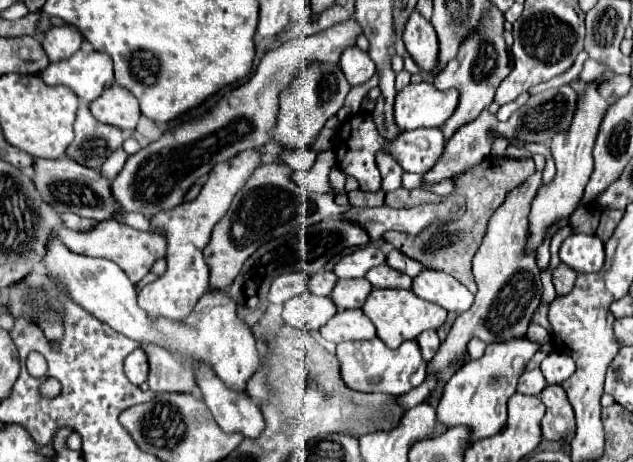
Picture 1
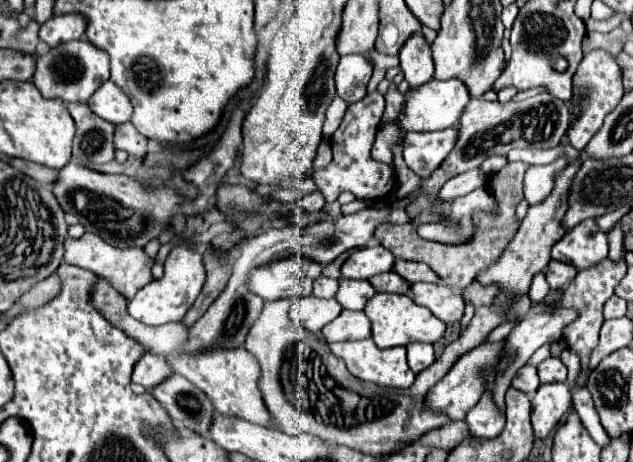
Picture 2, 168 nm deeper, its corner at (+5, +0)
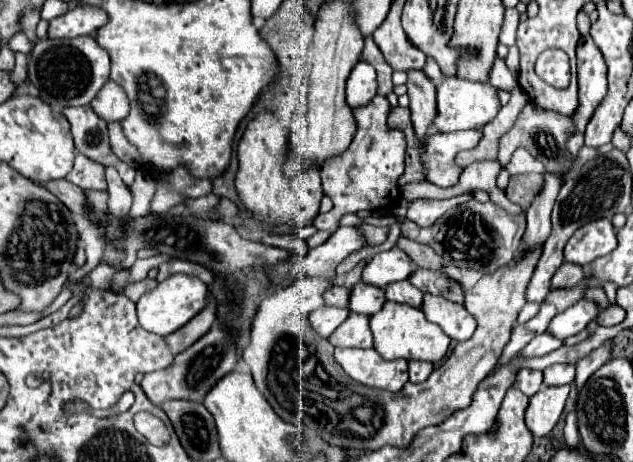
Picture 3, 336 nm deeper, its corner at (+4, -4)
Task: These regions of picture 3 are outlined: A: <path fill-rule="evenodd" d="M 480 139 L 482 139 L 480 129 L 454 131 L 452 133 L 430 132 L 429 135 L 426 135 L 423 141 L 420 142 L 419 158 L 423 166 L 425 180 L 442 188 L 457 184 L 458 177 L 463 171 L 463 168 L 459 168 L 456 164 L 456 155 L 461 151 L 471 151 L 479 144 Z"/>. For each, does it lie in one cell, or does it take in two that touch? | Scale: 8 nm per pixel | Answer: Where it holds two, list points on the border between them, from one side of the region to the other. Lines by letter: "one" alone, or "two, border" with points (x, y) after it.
A: one

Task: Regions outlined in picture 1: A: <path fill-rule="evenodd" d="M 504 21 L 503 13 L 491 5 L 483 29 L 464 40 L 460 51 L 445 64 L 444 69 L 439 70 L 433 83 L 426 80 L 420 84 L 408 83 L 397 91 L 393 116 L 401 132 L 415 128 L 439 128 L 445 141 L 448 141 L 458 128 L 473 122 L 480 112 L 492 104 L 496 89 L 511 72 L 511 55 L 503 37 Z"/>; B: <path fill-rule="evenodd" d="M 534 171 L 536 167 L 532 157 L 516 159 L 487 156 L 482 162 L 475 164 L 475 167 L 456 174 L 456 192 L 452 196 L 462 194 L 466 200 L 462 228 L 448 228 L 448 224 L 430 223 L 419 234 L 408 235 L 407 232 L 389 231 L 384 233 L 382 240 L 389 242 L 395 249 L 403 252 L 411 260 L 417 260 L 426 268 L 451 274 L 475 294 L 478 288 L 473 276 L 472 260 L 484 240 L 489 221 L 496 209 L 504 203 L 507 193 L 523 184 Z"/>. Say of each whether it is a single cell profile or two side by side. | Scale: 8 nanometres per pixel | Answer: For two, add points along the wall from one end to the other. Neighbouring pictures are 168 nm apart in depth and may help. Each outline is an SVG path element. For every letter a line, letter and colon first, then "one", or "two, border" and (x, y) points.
A: two, border (433, 82), (438, 89), (454, 88), (458, 93), (458, 101), (454, 111), (438, 127)
B: one

